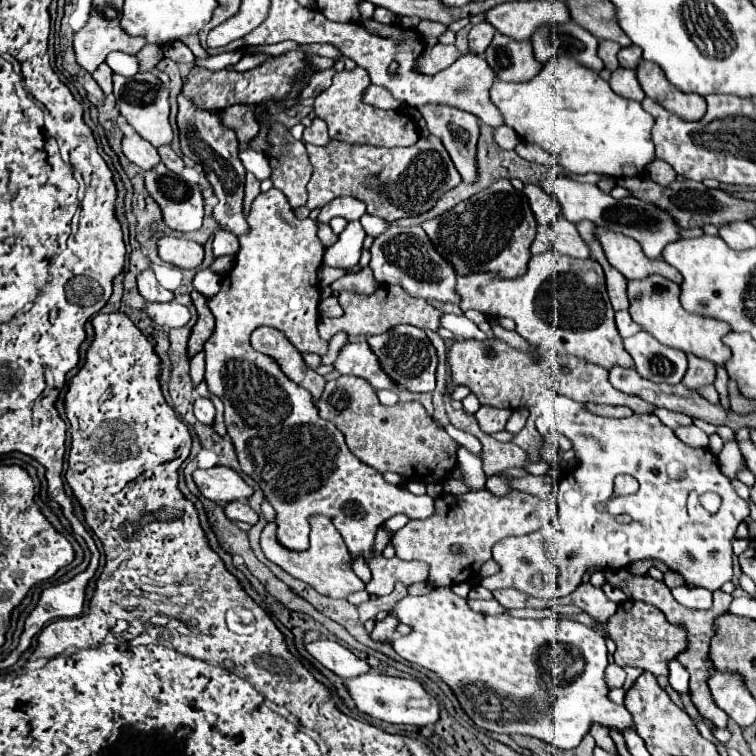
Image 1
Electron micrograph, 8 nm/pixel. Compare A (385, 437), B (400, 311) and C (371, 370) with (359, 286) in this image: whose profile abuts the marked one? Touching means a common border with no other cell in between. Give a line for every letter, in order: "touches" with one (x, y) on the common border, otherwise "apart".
A: apart
B: touches (359, 294)
C: apart

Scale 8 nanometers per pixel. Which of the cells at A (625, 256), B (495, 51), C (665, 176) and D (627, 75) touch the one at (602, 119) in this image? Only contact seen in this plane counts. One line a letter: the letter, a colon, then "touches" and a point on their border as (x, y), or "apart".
A: apart
B: touches (520, 82)
C: touches (648, 165)
D: touches (620, 95)

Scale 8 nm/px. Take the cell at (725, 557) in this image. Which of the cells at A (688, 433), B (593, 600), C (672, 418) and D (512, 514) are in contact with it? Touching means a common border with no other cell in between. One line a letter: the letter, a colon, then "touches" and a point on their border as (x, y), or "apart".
A: touches (686, 443)
B: touches (570, 593)
C: touches (663, 422)
D: touches (509, 536)

